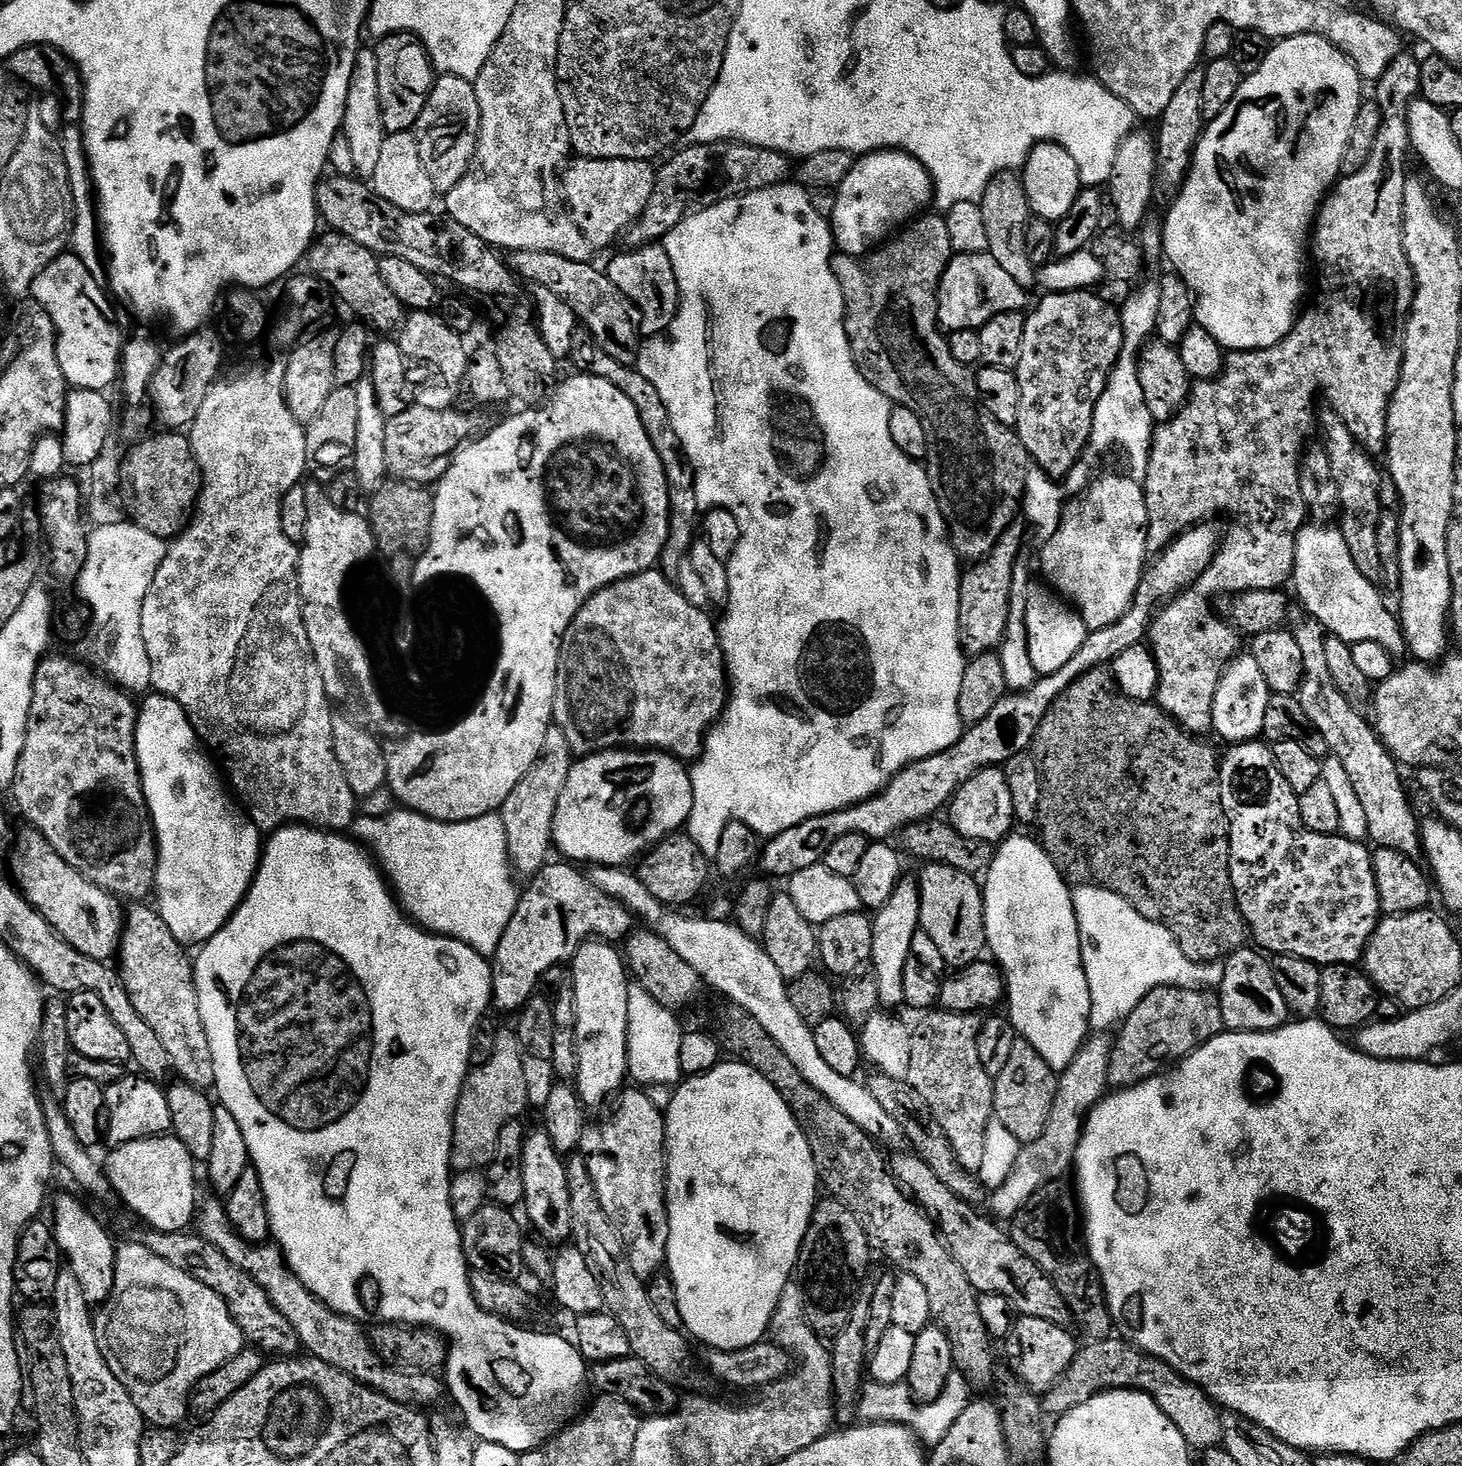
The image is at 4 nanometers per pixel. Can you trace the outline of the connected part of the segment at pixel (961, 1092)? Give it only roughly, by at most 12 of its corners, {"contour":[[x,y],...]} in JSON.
{"contour":[[932,1010],[912,1032],[907,1083],[976,1174],[994,1077],[975,1012]]}

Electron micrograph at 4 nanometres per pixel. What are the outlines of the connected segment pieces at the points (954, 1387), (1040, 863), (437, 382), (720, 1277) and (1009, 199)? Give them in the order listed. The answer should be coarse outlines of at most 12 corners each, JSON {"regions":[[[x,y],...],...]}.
{"regions":[[[953,1371],[938,1398],[918,1402],[907,1382],[865,1383],[865,1421],[902,1424],[924,1446],[946,1438],[973,1399]],[[1039,839],[982,880],[1008,1019],[1051,1068],[1089,1035],[1073,889]],[[435,311],[412,312],[402,354],[433,372],[416,403],[446,410],[461,399],[470,355],[465,337]],[[748,1064],[664,1118],[666,1271],[689,1337],[769,1335],[818,1203]],[[999,172],[978,202],[988,255],[1026,290],[1032,208],[1023,179]]]}

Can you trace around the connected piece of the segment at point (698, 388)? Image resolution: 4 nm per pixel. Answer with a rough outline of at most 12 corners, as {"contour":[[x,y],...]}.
{"contour":[[809,189],[635,362],[738,518],[686,835],[960,741],[962,562]]}

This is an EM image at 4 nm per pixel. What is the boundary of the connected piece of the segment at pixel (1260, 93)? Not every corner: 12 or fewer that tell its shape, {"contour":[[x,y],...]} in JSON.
{"contour":[[1314,33],[1207,121],[1163,217],[1195,323],[1285,340],[1360,71]]}

